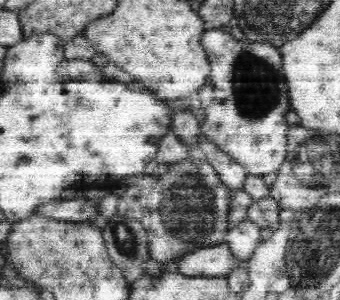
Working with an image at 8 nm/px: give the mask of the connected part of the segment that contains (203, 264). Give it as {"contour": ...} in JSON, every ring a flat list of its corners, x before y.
{"contour":[[220,243,186,253,182,259,178,259,173,271,179,271,181,275,189,277,216,277,227,276,232,269,243,266,245,264,230,245]]}

